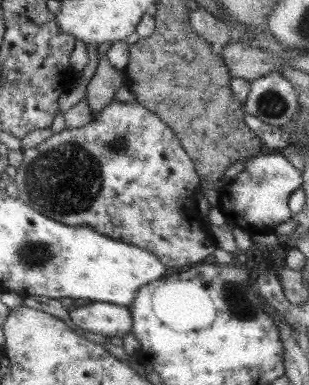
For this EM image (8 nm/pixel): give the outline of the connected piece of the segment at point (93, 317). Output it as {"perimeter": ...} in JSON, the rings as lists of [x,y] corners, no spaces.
{"perimeter":[[[91,302],[70,307],[67,312],[75,326],[111,340],[115,336],[125,336],[131,330],[131,313],[124,306]]]}

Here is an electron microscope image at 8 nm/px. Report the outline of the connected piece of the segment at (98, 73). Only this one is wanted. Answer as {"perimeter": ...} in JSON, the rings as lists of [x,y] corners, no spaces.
{"perimeter":[[[102,55],[85,86],[85,100],[91,112],[100,112],[113,102],[115,100],[113,93],[120,86],[127,86],[123,71],[113,68],[106,55]]]}

